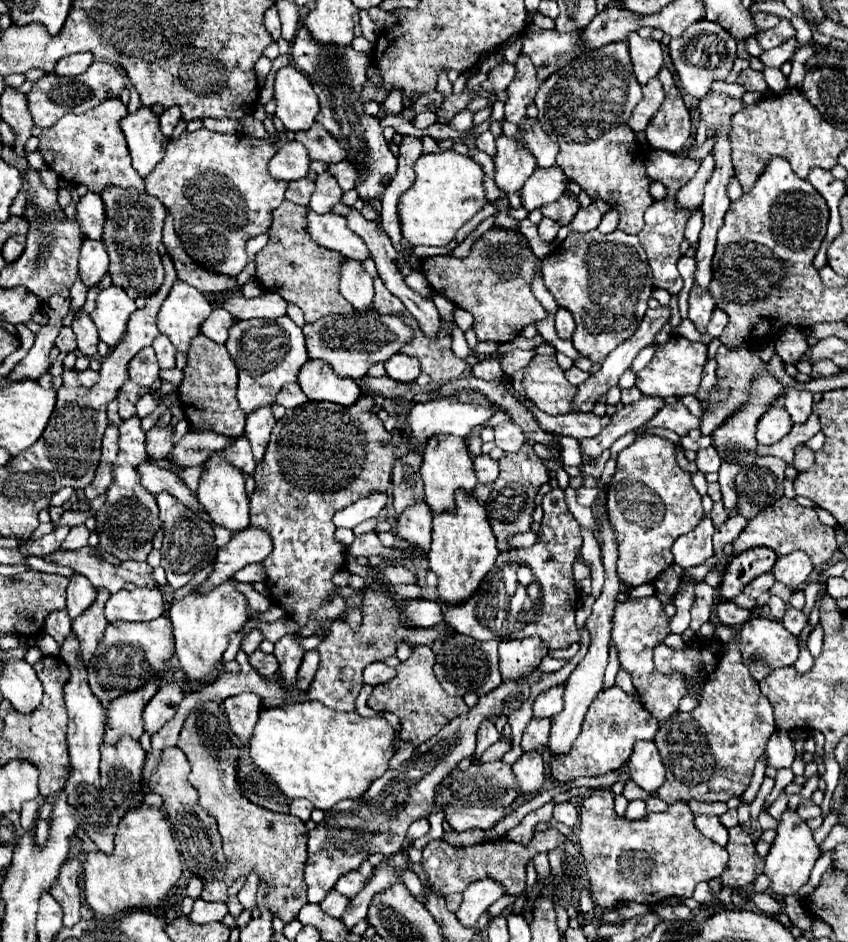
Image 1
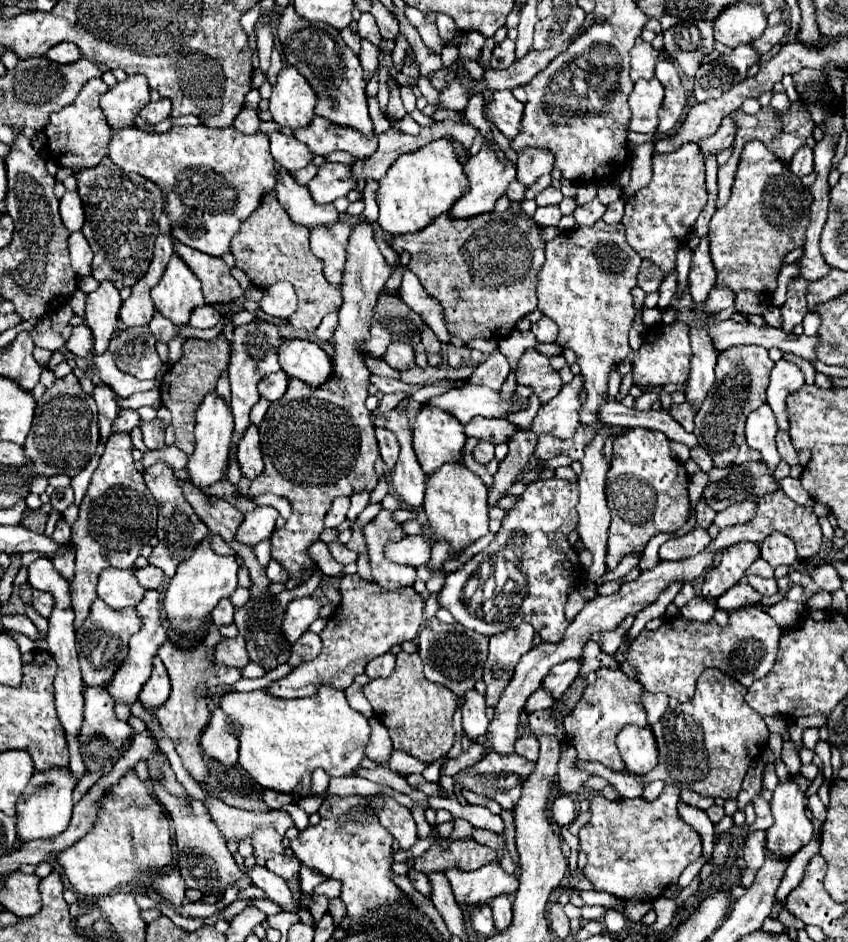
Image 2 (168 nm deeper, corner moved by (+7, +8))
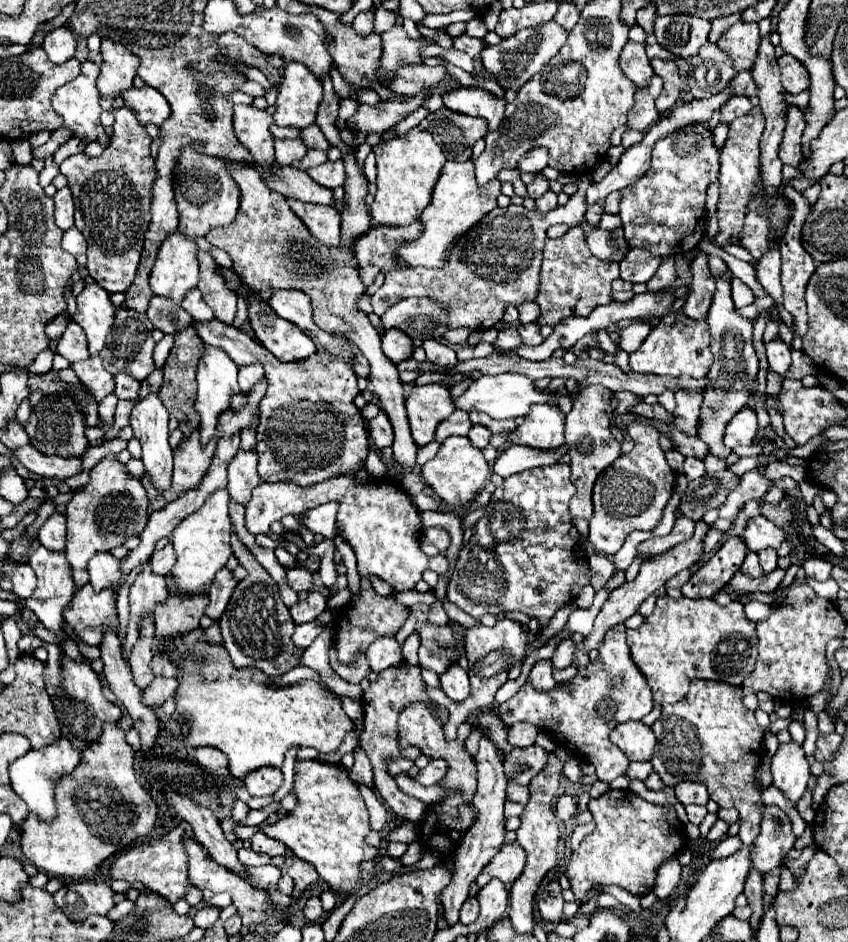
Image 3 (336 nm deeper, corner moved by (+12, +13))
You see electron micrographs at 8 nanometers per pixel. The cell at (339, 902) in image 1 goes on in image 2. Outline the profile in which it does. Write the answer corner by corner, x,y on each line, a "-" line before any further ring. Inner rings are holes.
311,894
311,902
309,902
307,908
309,908
311,916
313,916
317,922
325,916
327,904
329,904
329,898
327,898
325,894

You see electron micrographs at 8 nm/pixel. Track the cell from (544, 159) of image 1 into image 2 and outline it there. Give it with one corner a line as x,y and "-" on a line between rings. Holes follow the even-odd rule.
509,90
493,92
493,100
489,104
489,118
497,124
497,128
509,140
513,140
513,136
517,136
517,132
521,130
519,126
521,126
523,110
525,110
525,106

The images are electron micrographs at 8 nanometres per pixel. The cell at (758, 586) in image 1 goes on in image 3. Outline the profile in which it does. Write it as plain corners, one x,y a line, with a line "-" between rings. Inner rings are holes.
768,547
768,549
760,551
760,553
758,553
758,557
760,557
760,565
762,565
764,573
768,573
768,571
774,571
774,569
776,569
776,559
778,559
776,549

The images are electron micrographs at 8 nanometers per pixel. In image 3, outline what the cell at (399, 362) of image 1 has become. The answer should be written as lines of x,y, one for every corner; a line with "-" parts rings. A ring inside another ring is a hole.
388,329
382,333
382,351
392,363
400,363
412,357
414,345
412,345
412,339
404,335
404,331

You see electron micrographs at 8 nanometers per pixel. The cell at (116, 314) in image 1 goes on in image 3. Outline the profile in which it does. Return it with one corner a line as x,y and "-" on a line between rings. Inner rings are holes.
90,283
76,297
76,305
78,307
72,315
72,321
76,321
84,329
90,355
98,355
104,347
106,333
110,331
116,313
116,307
110,303
110,293
100,285

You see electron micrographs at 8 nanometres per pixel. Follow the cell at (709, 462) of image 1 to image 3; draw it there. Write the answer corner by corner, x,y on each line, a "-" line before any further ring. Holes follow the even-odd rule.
686,457
686,461
684,461
684,475
688,479
700,479
704,473
706,471
704,471
704,463
702,461
698,461
694,457

